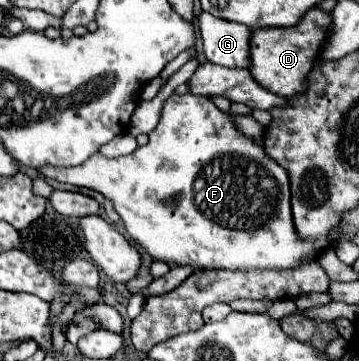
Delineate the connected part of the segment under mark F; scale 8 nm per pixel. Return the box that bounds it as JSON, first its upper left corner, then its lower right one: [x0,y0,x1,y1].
[40,93,312,269]

